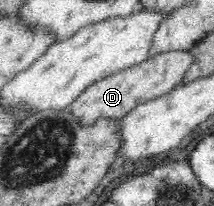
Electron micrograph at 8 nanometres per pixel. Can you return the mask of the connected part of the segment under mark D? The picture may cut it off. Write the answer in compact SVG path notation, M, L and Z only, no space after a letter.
M169 50L157 53L153 57L135 65L121 69L102 77L99 81L84 89L71 103L75 118L85 125L97 122L99 118L123 118L136 105L147 100L162 96L183 82L183 77L189 72L195 62L195 55L189 50Z

